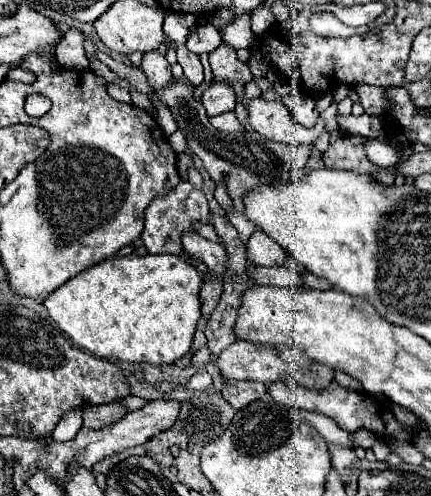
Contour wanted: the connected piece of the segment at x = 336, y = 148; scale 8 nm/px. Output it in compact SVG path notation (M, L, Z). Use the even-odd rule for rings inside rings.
M334 133L330 137L330 149L324 153L324 165L326 165L326 169L344 169L344 171L358 173L358 175L376 173L380 183L384 183L384 185L394 183L392 169L380 169L368 161L360 135L348 135L348 133L336 135Z

